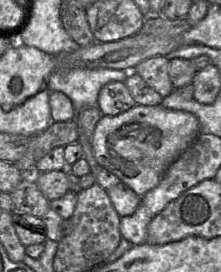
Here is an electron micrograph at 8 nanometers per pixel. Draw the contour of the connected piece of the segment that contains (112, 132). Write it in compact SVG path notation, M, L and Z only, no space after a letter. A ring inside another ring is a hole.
M136 104L118 115L102 115L93 135L93 152L100 166L115 174L139 196L161 180L168 167L201 133L196 115L160 105Z

